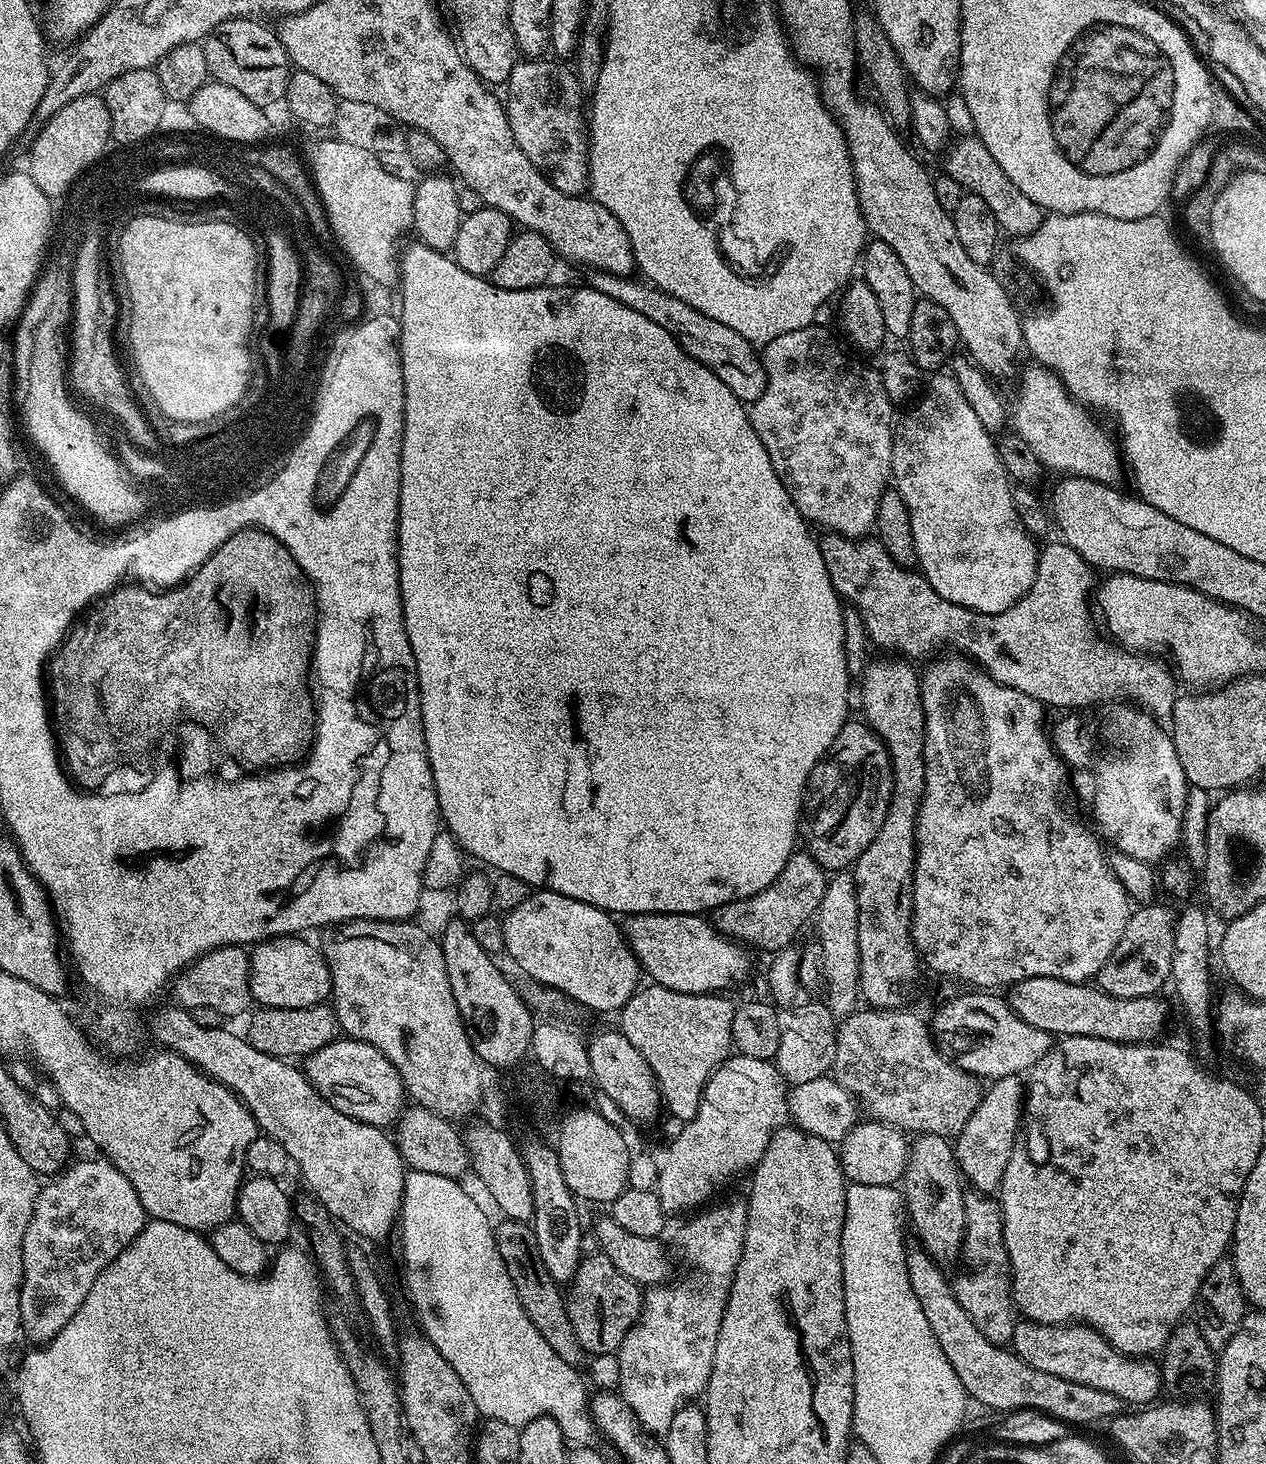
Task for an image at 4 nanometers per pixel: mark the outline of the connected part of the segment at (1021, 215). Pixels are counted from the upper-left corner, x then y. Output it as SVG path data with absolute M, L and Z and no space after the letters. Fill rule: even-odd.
M961 137L953 141L944 158L946 158L943 168L945 175L954 178L967 193L982 198L986 206L990 208L990 212L994 214L996 224L1005 235L1010 234L1012 238L1031 236L1041 224L1044 217L1043 209L1031 202L1030 198L1026 197L1026 194L1010 181L1010 178L1003 173L1002 166L998 165L979 137Z

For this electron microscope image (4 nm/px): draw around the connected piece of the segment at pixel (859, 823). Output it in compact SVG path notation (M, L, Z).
M849 719L808 779L802 801L803 847L829 873L851 869L882 830L891 800L892 760L886 746L863 719Z

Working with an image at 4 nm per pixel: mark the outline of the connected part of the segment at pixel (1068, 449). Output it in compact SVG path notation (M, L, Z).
M1031 366L1024 373L1021 371L1020 385L1016 388L1016 405L1010 408L1010 424L1017 436L1023 438L1026 446L1034 450L1041 465L1045 469L1053 468L1056 474L1067 474L1069 476L1081 476L1097 480L1103 484L1113 486L1119 485L1120 468L1122 472L1122 448L1117 437L1112 436L1095 420L1093 413L1085 405L1081 404L1066 390L1066 386L1056 377L1055 372L1048 368Z

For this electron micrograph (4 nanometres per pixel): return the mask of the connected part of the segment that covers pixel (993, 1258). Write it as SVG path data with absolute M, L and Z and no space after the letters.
M969 1191L964 1198L964 1242L962 1261L964 1269L951 1281L962 1310L982 1330L992 1344L1007 1345L1018 1323L1016 1303L1012 1300L1012 1267L1006 1254L1004 1223L1000 1205L991 1195Z

